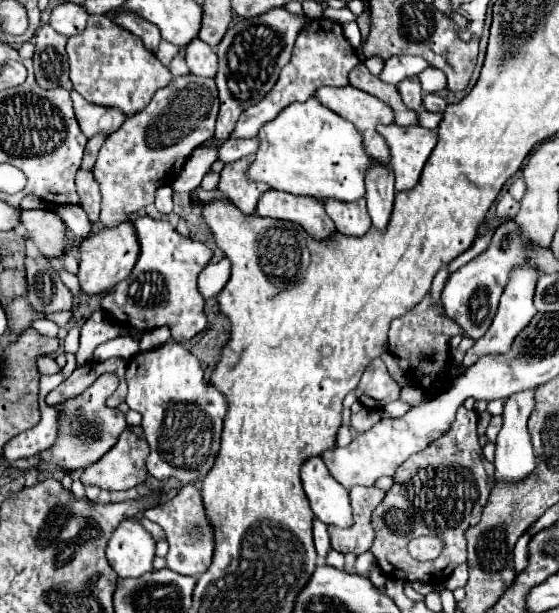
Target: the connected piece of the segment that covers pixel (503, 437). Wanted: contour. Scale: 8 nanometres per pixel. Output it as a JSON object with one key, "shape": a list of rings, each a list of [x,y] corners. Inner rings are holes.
{"shape":[[[522,391],[514,397],[508,397],[506,399],[506,407],[504,407],[504,425],[502,425],[502,431],[498,433],[498,447],[496,447],[496,459],[494,459],[494,465],[496,465],[496,481],[498,483],[514,483],[514,481],[524,481],[534,469],[536,469],[536,459],[534,459],[534,451],[532,451],[532,441],[530,441],[530,433],[528,433],[528,417],[532,413],[532,407],[534,407],[534,397],[532,397],[534,391]]]}

